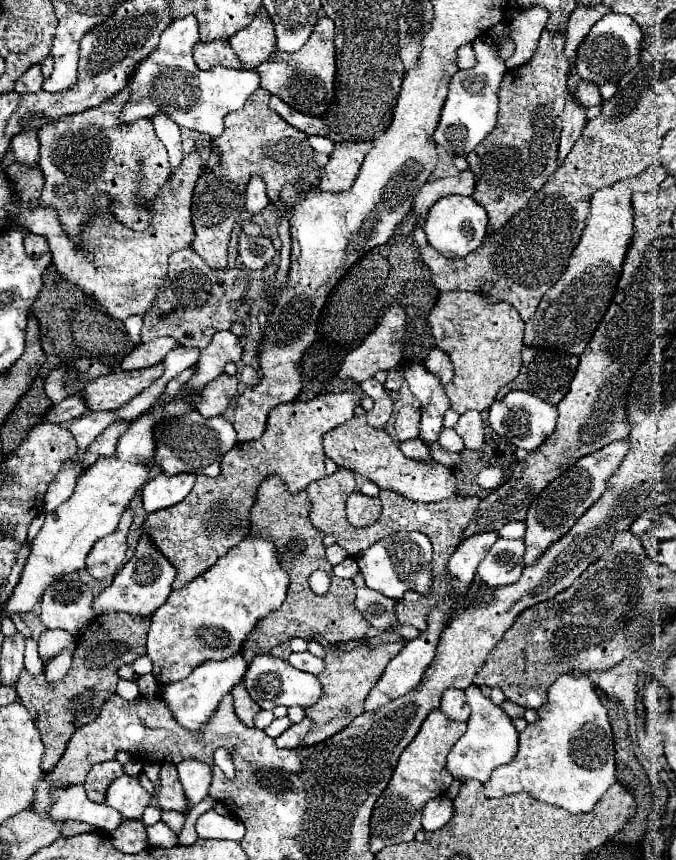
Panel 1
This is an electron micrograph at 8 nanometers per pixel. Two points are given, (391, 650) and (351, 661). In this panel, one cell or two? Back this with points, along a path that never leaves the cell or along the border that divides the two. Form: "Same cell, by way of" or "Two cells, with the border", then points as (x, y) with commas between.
Same cell, by way of (382, 651), (362, 662)

